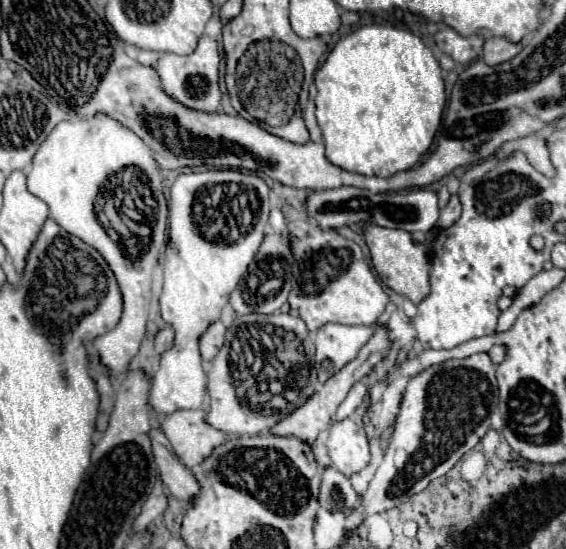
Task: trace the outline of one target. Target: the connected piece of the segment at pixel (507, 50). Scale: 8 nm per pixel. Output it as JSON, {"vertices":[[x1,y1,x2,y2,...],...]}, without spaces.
{"vertices":[[491,37,485,41,485,63,495,67,499,63,505,63,507,59,513,59,523,49,521,43,511,43,503,37]]}

